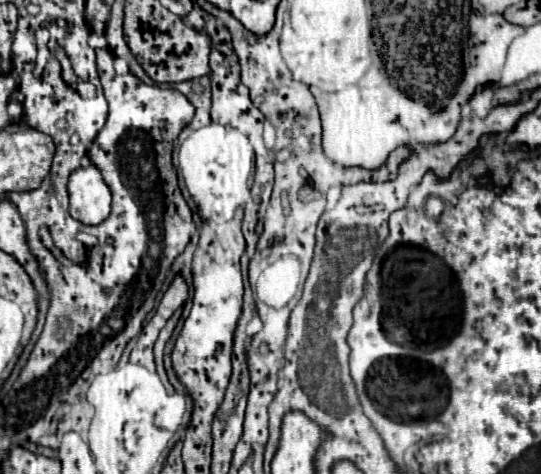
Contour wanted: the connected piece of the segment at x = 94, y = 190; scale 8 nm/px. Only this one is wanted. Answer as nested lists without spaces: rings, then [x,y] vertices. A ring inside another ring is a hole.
[[[96,166],[78,168],[68,182],[70,214],[82,224],[100,224],[110,214],[112,194]]]

